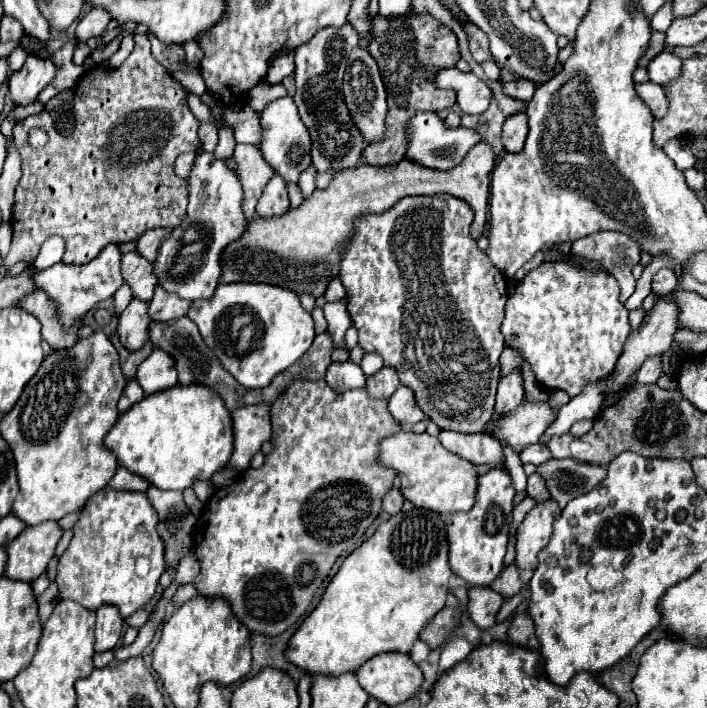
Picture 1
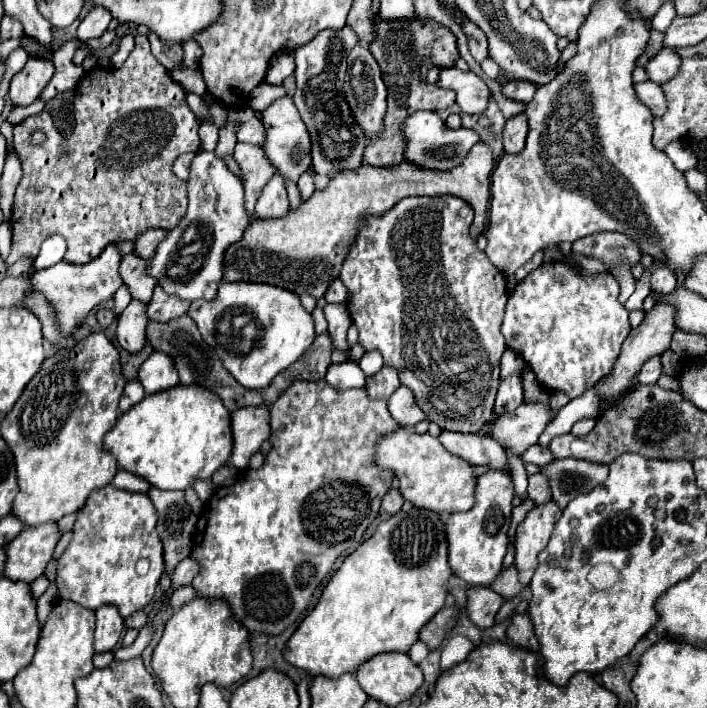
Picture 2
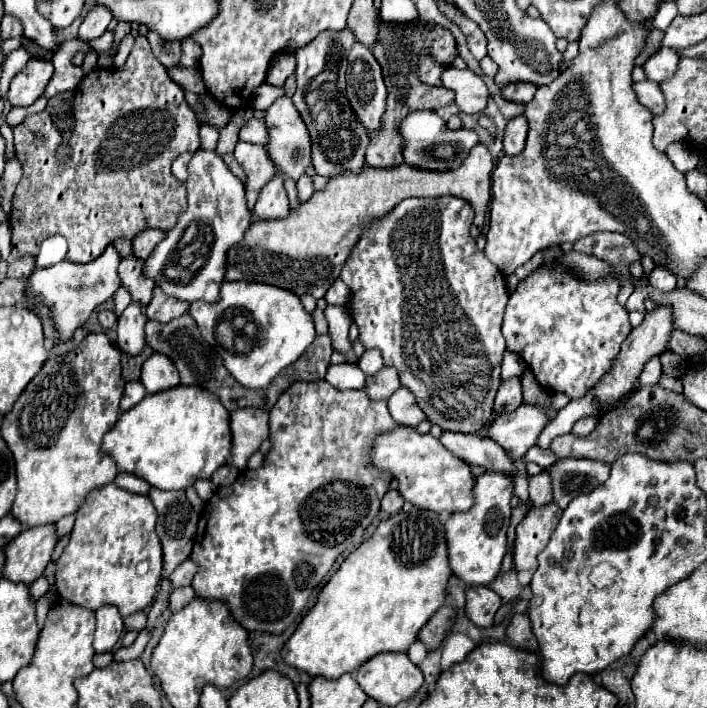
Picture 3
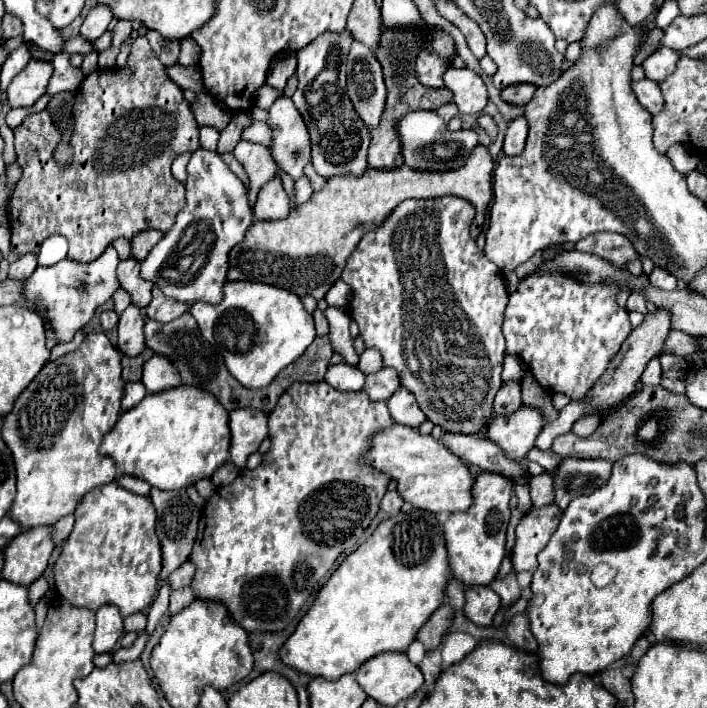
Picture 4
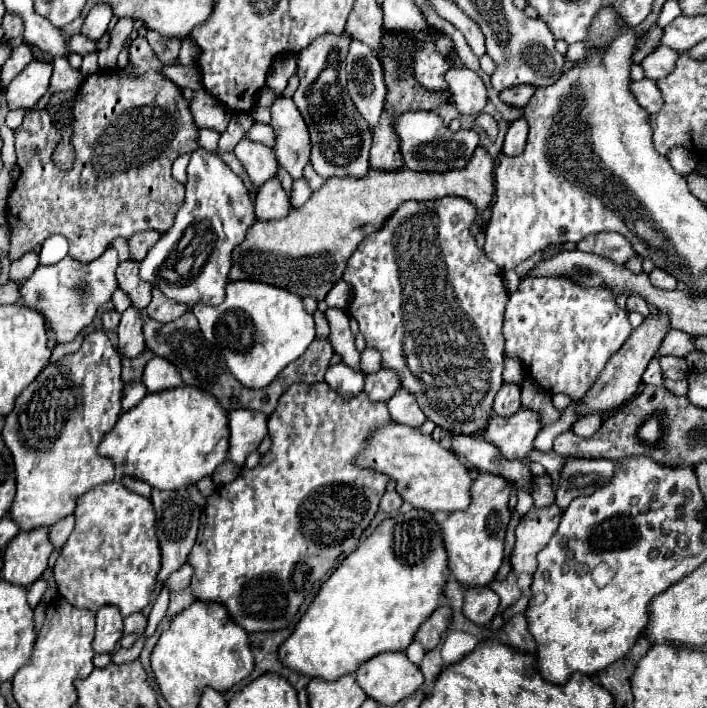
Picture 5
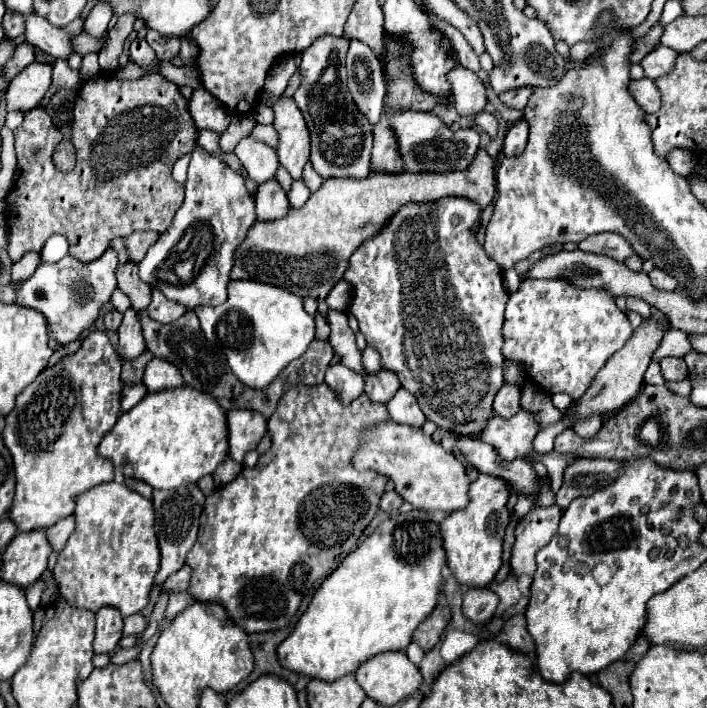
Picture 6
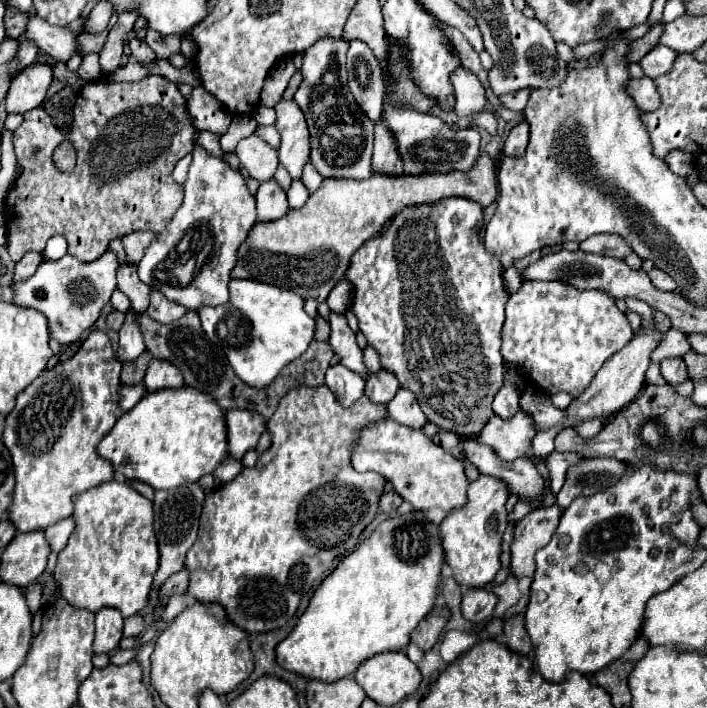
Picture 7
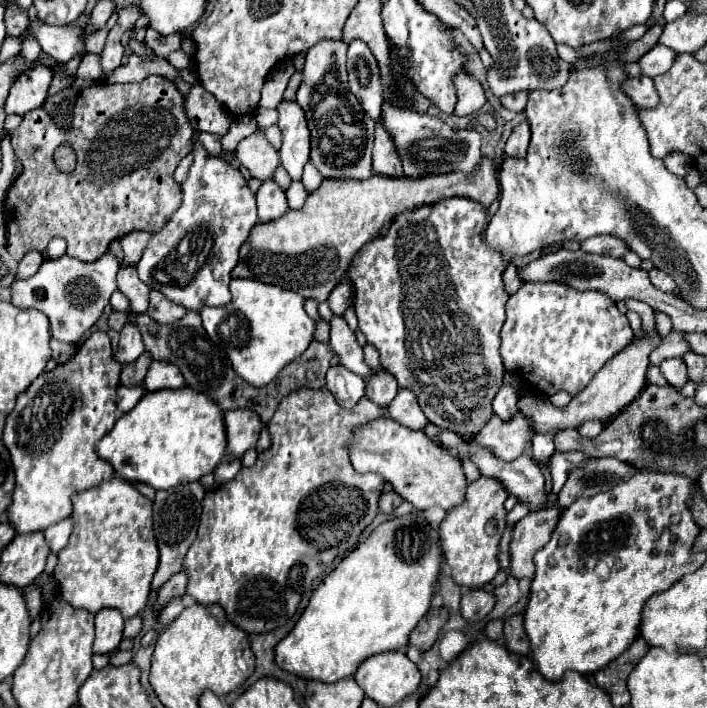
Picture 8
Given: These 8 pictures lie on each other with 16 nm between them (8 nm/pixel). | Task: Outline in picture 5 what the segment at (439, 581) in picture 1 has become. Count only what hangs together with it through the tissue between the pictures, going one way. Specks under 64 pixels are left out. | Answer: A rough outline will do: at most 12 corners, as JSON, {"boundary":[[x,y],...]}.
{"boundary":[[430,512],[384,520],[322,584],[282,664],[336,680],[406,652],[448,560]]}

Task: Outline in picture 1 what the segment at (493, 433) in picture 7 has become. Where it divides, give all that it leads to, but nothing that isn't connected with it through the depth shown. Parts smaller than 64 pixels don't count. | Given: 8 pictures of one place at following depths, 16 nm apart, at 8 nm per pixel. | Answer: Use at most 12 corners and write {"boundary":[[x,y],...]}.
{"boundary":[[524,402],[500,418],[494,438],[516,452],[556,420],[548,402]]}

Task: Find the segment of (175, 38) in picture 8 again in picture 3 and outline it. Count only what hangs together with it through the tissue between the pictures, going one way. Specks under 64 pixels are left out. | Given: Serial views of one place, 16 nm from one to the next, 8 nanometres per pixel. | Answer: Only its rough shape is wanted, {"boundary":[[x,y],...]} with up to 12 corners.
{"boundary":[[148,32],[152,54],[168,70],[180,66],[178,42],[164,42]]}

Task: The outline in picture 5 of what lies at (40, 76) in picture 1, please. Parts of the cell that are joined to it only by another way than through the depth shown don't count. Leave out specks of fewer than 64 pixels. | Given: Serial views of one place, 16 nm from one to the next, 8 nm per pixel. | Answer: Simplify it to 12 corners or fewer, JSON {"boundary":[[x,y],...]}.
{"boundary":[[32,60],[8,86],[10,110],[32,108],[48,90],[50,62]]}

